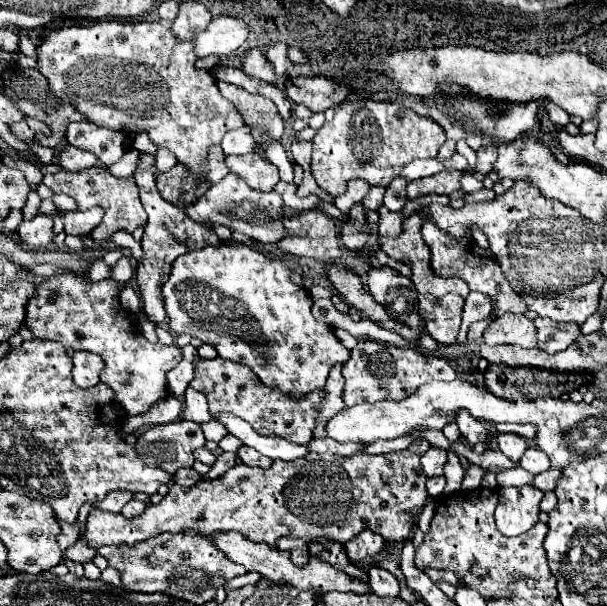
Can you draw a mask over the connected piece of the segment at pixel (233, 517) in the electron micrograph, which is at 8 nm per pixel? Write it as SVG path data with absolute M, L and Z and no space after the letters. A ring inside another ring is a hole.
M420 440L412 444L408 450L370 456L370 454L354 454L354 456L334 456L334 454L316 454L310 452L298 460L274 460L270 468L250 468L244 464L236 464L224 476L216 480L200 480L196 486L172 486L170 492L158 502L148 504L148 508L136 518L124 518L122 514L110 514L98 508L92 508L86 520L86 536L88 546L98 548L104 544L136 544L160 532L188 532L188 534L212 534L216 530L236 530L250 538L252 542L264 542L276 548L276 540L282 536L304 538L304 542L312 542L312 538L332 538L334 542L348 542L360 534L360 530L372 530L380 534L390 544L404 544L414 526L416 518L426 504L426 478L424 470L420 470L420 458L428 450L428 442Z

